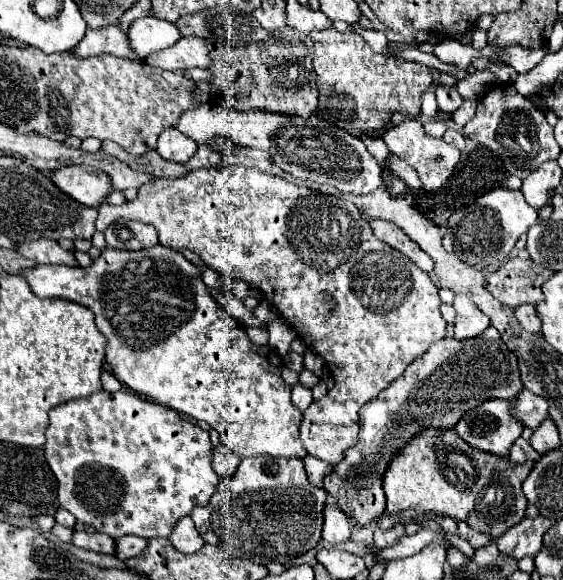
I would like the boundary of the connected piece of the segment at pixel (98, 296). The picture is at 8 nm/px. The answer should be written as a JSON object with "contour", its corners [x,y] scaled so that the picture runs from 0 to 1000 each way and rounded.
{"contour":[[[277,422],[266,429],[249,429],[249,433],[210,433],[210,429],[195,429],[188,426],[181,433],[181,440],[174,447],[163,450],[160,460],[128,460],[128,457],[64,457],[60,464],[50,464],[39,471],[39,478],[46,478],[46,484],[53,488],[57,502],[67,512],[110,512],[142,526],[153,526],[156,533],[167,536],[171,543],[171,560],[178,567],[181,578],[188,578],[192,595],[188,595],[188,622],[202,643],[202,650],[210,650],[227,671],[234,671],[245,681],[259,681],[295,702],[306,702],[316,712],[337,716],[352,726],[366,726],[377,740],[384,740],[391,747],[394,764],[423,781],[426,788],[465,788],[465,784],[480,784],[480,788],[536,788],[544,784],[544,774],[536,771],[533,757],[529,757],[529,740],[533,740],[533,726],[536,726],[536,712],[519,698],[515,691],[515,674],[519,667],[508,664],[497,650],[497,629],[501,629],[501,616],[490,605],[480,605],[476,598],[455,598],[440,578],[433,574],[433,564],[394,529],[394,522],[373,509],[373,502],[366,498],[366,491],[359,488],[355,478],[355,464],[337,453],[334,447],[327,447],[316,433],[291,426],[291,422]]]}

